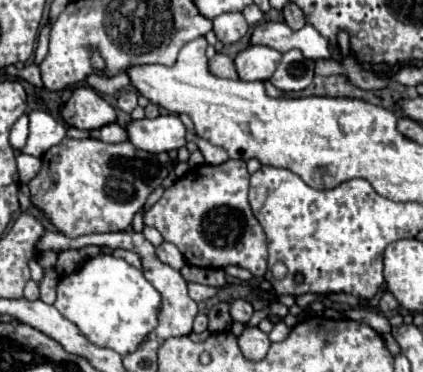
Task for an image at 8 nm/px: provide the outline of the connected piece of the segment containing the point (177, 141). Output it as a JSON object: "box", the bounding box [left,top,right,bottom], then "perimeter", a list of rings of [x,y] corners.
{"box":[126,115,186,153],"perimeter":[[[160,115],[156,119],[140,119],[126,125],[130,143],[150,153],[180,149],[186,145],[186,127],[178,115]]]}

